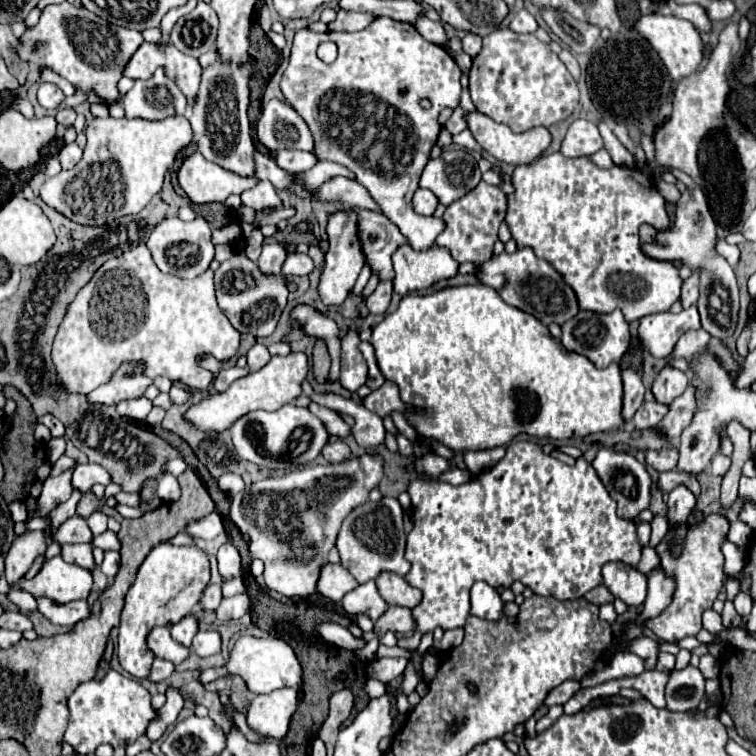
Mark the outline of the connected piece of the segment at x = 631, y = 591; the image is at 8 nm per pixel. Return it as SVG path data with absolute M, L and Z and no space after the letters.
M613 561L607 563L601 571L603 585L621 601L625 601L629 607L641 607L647 595L647 575L621 563Z

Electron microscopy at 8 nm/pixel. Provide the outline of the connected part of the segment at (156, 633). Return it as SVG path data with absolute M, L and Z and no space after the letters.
M155 627L147 635L147 645L155 653L155 657L169 659L175 665L183 663L189 657L189 653L191 653L191 647L181 647L181 643L177 643L171 637L171 631L167 627Z

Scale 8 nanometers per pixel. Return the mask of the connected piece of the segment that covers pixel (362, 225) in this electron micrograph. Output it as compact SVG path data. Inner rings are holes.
M367 209L359 211L359 235L363 241L363 253L371 271L377 271L381 279L393 279L391 255L393 251L405 243L405 237L399 229L383 215Z

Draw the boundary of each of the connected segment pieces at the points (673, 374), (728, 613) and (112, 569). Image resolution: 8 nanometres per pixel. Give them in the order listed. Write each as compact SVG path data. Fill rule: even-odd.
M663 367L659 377L653 383L653 395L659 403L667 405L673 403L673 399L677 399L689 385L689 377L673 367Z
M725 599L725 609L723 609L721 617L723 617L725 627L739 627L741 625L741 617L737 615L737 611L729 599Z
M105 551L101 569L103 569L103 573L105 573L109 579L113 579L115 573L117 573L117 569L119 569L119 553L117 553L117 551Z

